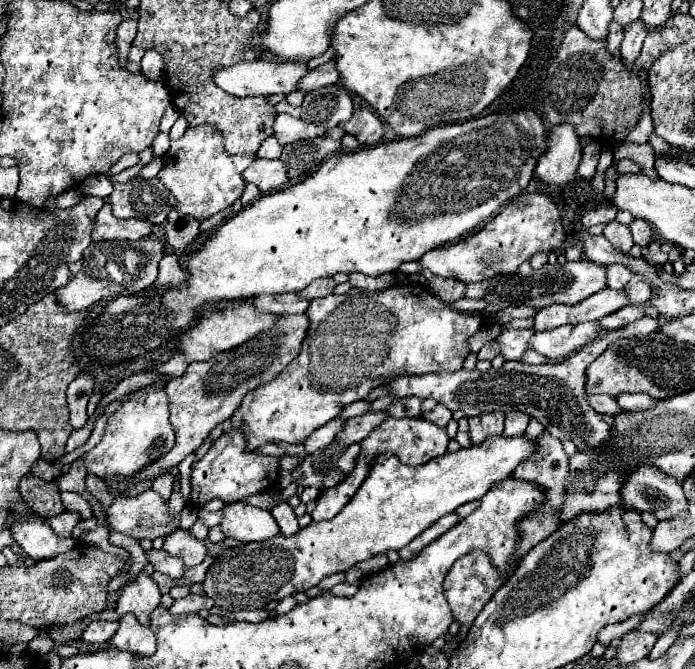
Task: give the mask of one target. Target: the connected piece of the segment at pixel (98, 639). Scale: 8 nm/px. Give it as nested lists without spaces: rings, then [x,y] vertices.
[[[108,620],[90,622],[82,634],[82,640],[90,644],[104,644],[114,636],[116,628],[118,628],[118,622],[108,622]]]

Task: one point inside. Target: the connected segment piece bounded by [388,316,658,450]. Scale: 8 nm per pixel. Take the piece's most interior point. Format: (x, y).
(554, 394)

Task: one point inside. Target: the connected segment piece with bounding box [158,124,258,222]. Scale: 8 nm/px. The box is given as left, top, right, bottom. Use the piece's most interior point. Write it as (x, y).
(204, 179)

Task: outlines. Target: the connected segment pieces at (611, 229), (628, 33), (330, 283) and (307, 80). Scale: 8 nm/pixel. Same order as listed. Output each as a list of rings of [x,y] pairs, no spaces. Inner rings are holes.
[[[616,220],[610,222],[610,224],[606,224],[604,236],[610,240],[610,244],[612,244],[616,250],[620,250],[620,252],[624,252],[624,254],[628,254],[630,248],[634,246],[634,244],[632,244],[632,236],[630,236],[630,228],[624,226],[624,224],[620,224],[620,222],[616,222]]]
[[[642,20],[634,22],[632,26],[628,26],[628,30],[624,30],[624,40],[622,40],[622,62],[626,68],[634,68],[638,56],[640,56],[640,50],[642,50],[642,42],[646,38],[646,26]]]
[[[320,278],[316,282],[312,282],[306,290],[300,292],[300,296],[308,298],[308,300],[314,300],[314,298],[320,298],[320,296],[328,296],[332,294],[336,288],[336,282],[332,278]]]
[[[334,60],[326,62],[324,66],[308,72],[300,82],[298,82],[298,88],[300,92],[314,92],[322,86],[330,86],[330,84],[336,84],[338,82],[338,70],[336,70],[336,64]]]

